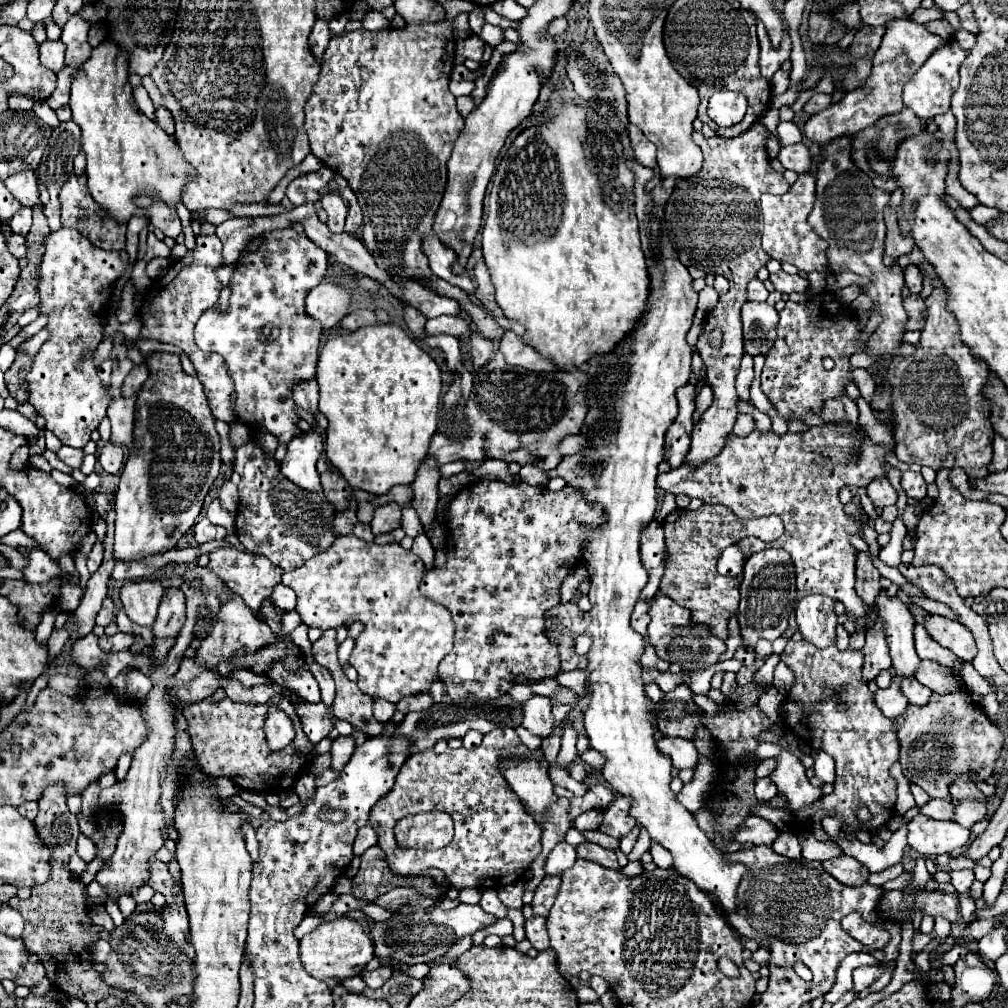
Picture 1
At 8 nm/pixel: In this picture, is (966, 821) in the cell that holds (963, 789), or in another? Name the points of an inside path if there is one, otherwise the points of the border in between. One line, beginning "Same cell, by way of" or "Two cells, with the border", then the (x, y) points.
Two cells, with the border (959, 801), (964, 801), (965, 799), (972, 798), (980, 800), (985, 799)

